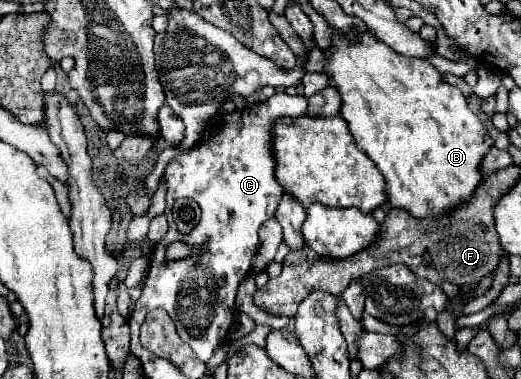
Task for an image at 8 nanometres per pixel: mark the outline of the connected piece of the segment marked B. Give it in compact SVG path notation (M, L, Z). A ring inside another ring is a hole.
M371 33L333 37L333 45L325 53L329 85L333 85L343 99L341 117L349 123L357 147L361 147L361 151L373 159L381 175L385 175L389 205L409 211L415 219L441 219L457 211L457 207L463 207L483 183L481 161L493 147L493 139L477 115L469 111L463 93L445 83L441 73L425 59L397 55Z

